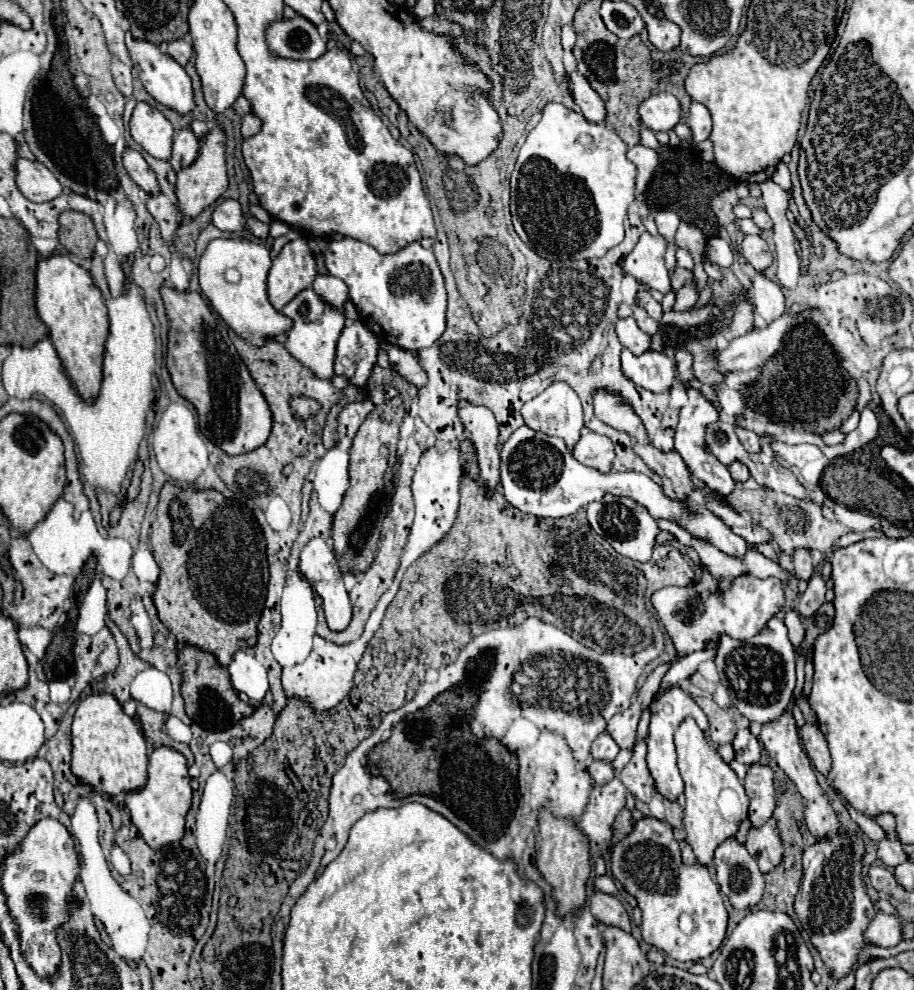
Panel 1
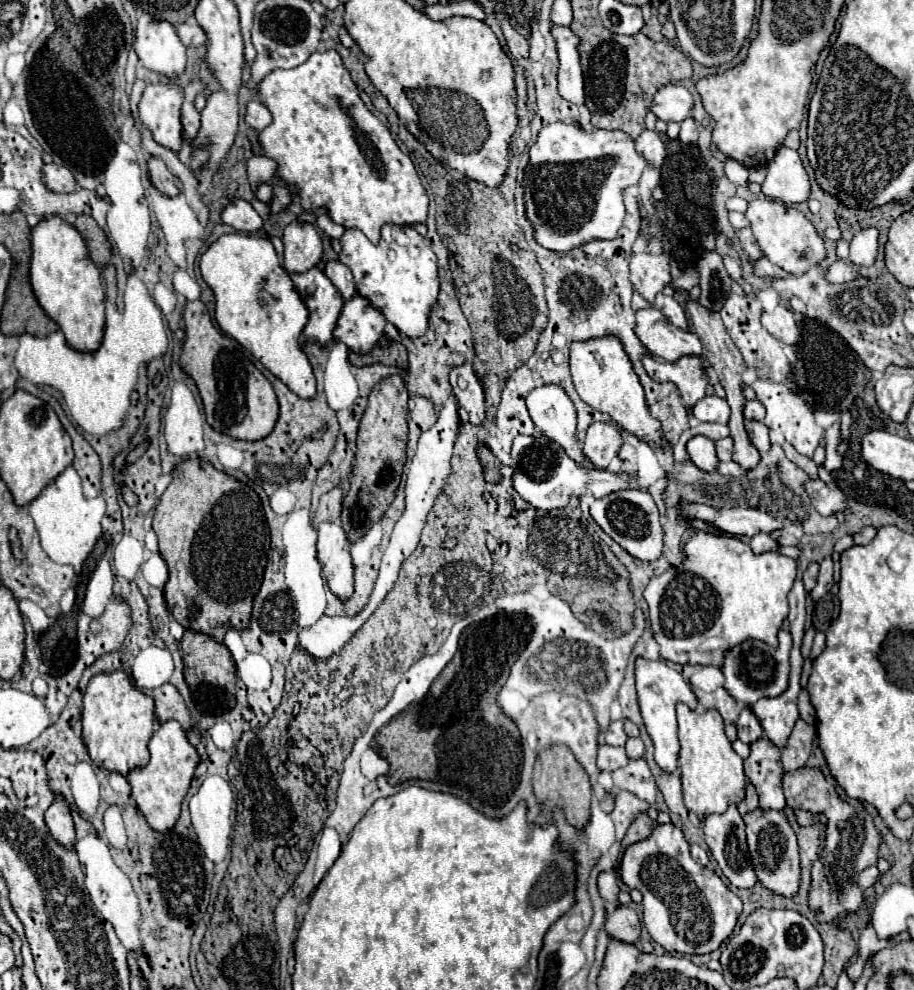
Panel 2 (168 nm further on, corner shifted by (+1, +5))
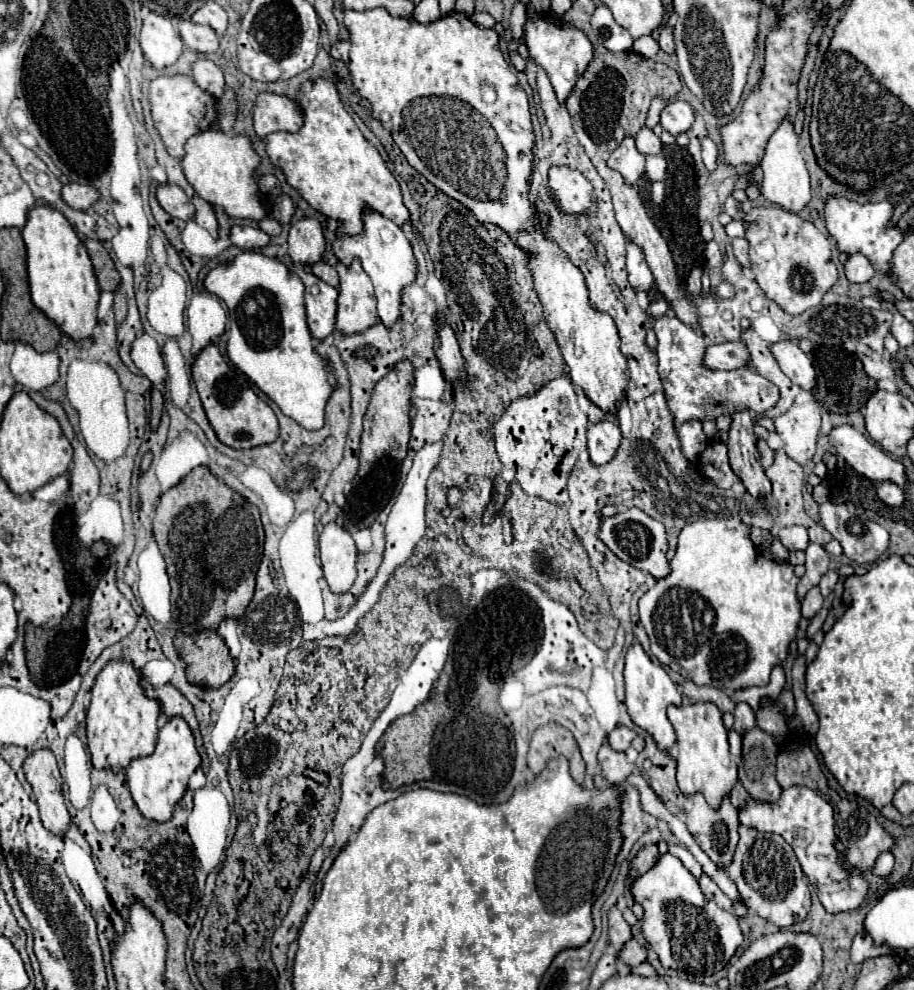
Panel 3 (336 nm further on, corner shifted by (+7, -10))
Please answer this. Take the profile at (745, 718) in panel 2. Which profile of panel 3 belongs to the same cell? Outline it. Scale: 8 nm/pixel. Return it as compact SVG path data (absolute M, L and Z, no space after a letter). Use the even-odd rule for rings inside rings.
M737 703L735 707L735 725L733 725L741 735L749 729L755 727L755 713L747 703Z

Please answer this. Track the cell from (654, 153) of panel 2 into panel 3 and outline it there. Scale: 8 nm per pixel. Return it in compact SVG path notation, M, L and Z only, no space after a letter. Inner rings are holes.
M641 127L639 133L635 135L635 141L637 141L637 149L643 153L643 155L655 155L655 153L661 153L661 139L653 133L653 129L649 127Z

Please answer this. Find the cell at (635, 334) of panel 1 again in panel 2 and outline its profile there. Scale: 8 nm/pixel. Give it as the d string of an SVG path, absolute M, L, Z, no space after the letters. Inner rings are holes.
M641 308L635 312L635 334L653 356L663 360L677 360L683 354L703 352L695 332L671 326L655 308Z

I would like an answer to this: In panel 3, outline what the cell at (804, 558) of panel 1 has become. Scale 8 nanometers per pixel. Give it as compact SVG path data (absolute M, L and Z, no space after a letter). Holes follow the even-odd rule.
M813 587L813 589L805 595L805 599L803 599L803 605L801 605L803 617L805 617L805 619L813 619L813 617L819 613L821 607L823 607L823 597L821 597L821 593L819 593L819 587Z

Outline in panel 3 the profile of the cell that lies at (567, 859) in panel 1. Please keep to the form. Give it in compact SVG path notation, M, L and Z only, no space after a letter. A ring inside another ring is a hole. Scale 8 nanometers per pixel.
M547 723L547 725L539 727L531 737L529 755L527 755L529 769L535 775L539 775L541 769L545 767L545 763L557 755L565 755L569 759L573 777L577 779L577 783L583 783L585 781L585 761L581 757L575 737L563 725Z

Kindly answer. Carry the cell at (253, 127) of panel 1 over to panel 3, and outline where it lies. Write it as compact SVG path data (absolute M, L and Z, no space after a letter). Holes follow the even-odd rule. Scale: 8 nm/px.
M259 93L255 101L255 133L267 137L275 131L297 133L303 127L303 109L295 99L277 93Z

